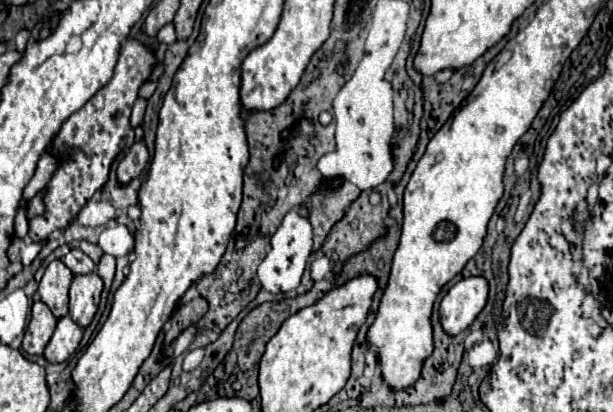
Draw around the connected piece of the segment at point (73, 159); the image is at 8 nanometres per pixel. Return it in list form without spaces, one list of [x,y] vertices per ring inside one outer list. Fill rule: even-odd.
[[[128,37],[122,45],[114,77],[62,125],[48,149],[48,153],[60,161],[44,189],[44,213],[28,221],[28,235],[32,241],[46,241],[52,231],[64,229],[92,199],[92,195],[106,185],[110,165],[118,153],[134,141],[134,127],[130,125],[132,105],[138,99],[138,89],[150,77],[156,63],[158,61],[152,51],[148,51],[140,41]]]

